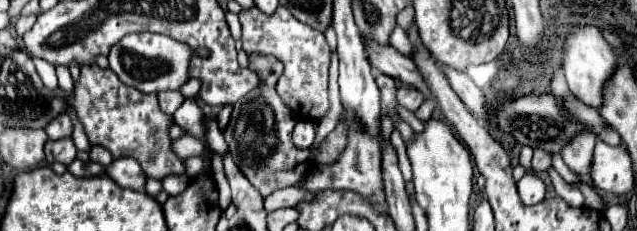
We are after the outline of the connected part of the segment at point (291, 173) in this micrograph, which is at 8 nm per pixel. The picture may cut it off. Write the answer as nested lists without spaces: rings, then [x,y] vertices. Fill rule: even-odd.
[[[251,54],[249,56],[249,70],[255,70],[255,74],[259,74],[261,82],[255,90],[245,94],[233,106],[231,122],[225,130],[225,142],[229,144],[229,150],[231,150],[237,166],[241,168],[241,172],[249,178],[249,182],[263,196],[267,196],[277,188],[295,186],[303,178],[305,170],[309,168],[309,162],[311,164],[313,162],[315,164],[333,162],[339,156],[339,152],[343,150],[343,146],[347,142],[347,136],[345,136],[345,130],[339,126],[325,138],[325,142],[321,144],[321,148],[317,152],[295,148],[293,142],[291,142],[295,118],[287,110],[287,106],[281,102],[279,94],[275,92],[275,82],[283,72],[283,64],[273,56]]]

